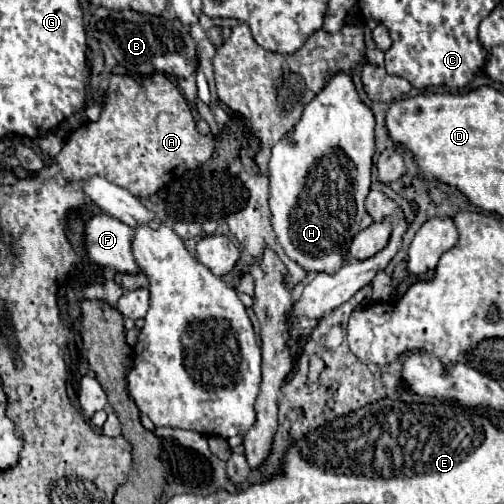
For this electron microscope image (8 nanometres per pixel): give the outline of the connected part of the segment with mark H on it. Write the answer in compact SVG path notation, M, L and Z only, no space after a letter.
M335 74L327 86L305 106L299 124L273 146L269 160L269 206L277 240L285 254L307 272L335 274L345 264L351 240L365 216L365 198L371 186L371 158L375 152L373 112L359 100L351 78Z

